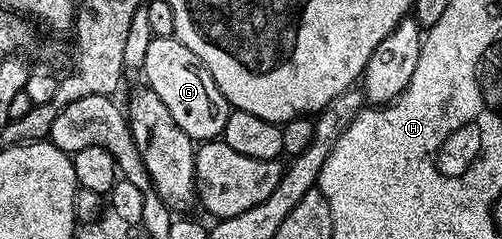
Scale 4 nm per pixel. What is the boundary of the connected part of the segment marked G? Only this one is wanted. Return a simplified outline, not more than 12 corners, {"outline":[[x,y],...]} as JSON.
{"outline":[[179,38],[148,44],[141,73],[193,140],[231,112],[212,72]]}

